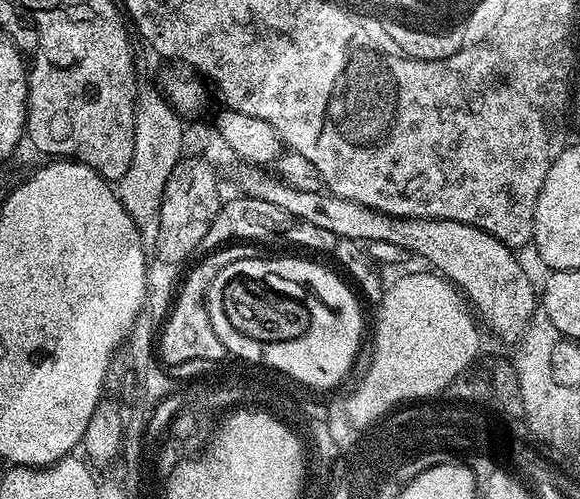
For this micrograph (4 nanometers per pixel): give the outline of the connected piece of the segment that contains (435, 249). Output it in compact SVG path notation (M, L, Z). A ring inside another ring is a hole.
M263 168L244 170L242 193L246 197L269 200L269 204L277 204L277 208L285 208L285 212L309 224L317 224L317 228L325 228L325 232L333 232L336 239L360 244L385 240L388 244L397 244L404 252L411 253L412 250L460 291L473 310L475 305L478 321L484 327L487 325L503 342L517 341L526 332L531 317L537 314L537 286L531 283L530 276L515 259L516 251L481 228L457 220L394 218L322 189L301 192L301 188L289 188L289 184Z

